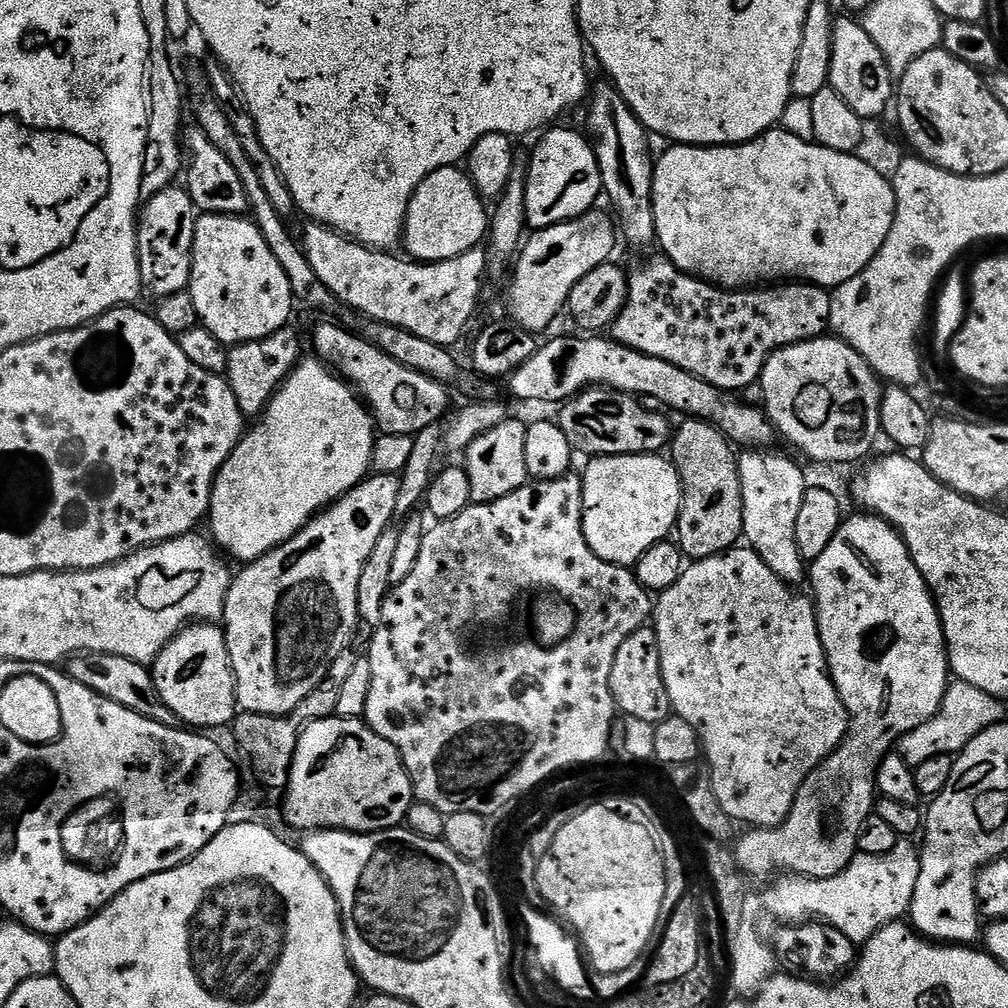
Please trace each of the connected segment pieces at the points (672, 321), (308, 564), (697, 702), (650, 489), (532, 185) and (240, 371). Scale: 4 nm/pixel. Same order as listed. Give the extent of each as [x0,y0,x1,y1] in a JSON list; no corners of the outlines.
[[610,254,832,394],[222,475,399,716],[651,546,850,829],[582,454,682,566],[526,127,604,230],[226,326,300,417]]

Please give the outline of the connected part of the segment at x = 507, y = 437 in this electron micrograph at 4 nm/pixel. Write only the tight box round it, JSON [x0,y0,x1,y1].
[462,418,530,504]

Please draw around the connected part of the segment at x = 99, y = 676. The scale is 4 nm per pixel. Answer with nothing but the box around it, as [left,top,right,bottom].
[66,652,177,727]

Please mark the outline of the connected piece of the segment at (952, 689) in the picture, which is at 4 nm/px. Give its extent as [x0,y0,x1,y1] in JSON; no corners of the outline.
[898,679,1005,766]

